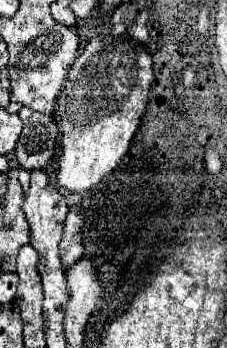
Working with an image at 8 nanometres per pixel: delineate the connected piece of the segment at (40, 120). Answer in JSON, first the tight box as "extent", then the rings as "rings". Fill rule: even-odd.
{"extent":[16,108,58,172],"rings":[[[22,108],[18,116],[24,122],[24,130],[16,144],[16,160],[28,172],[44,170],[58,152],[58,126],[48,116],[28,108]]]}

